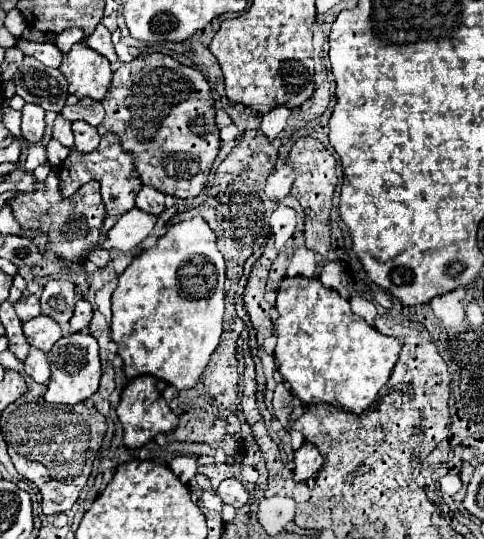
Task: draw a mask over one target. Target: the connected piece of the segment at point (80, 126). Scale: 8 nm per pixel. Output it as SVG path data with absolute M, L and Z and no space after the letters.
M73 121L73 133L75 133L75 149L83 153L91 153L99 145L99 133L93 125L85 121Z

